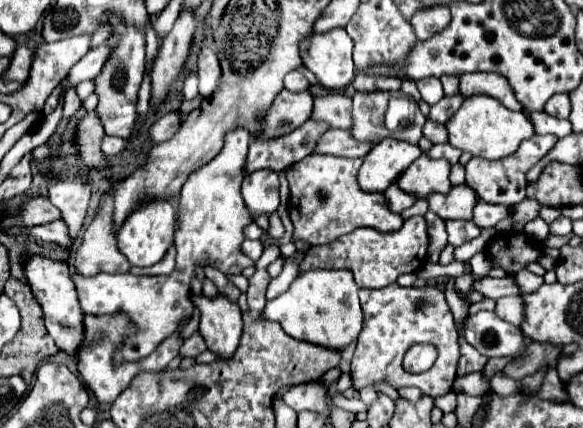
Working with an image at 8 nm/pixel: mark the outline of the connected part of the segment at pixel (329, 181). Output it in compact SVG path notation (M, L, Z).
M310 154L286 170L290 182L290 220L294 224L292 242L308 242L310 246L322 246L338 240L356 228L370 226L380 232L398 230L404 220L400 214L388 210L384 194L364 192L356 182L362 158L342 158L332 154Z

